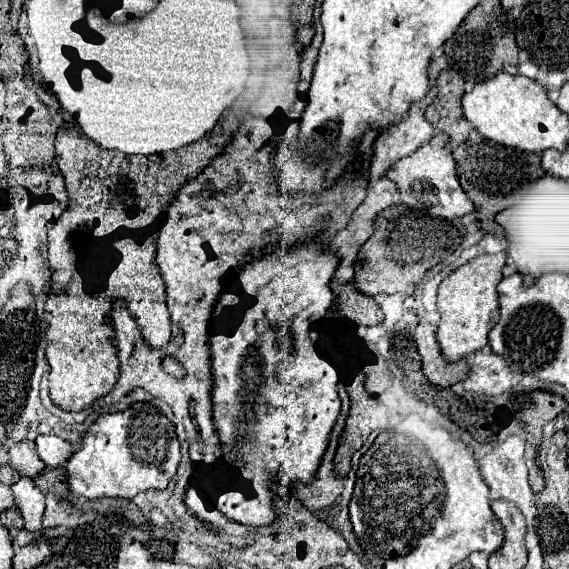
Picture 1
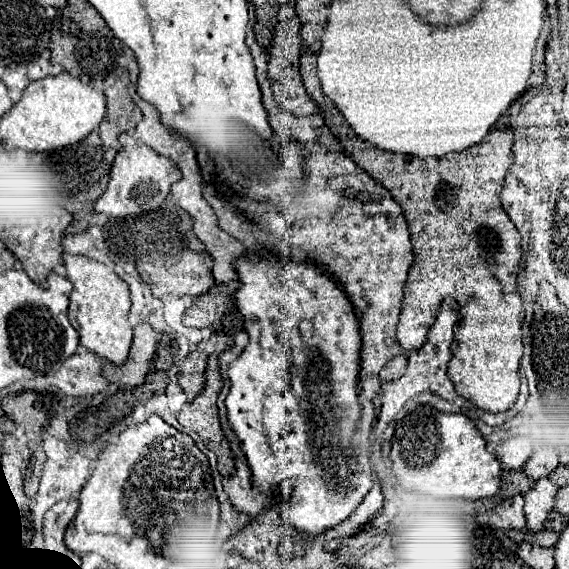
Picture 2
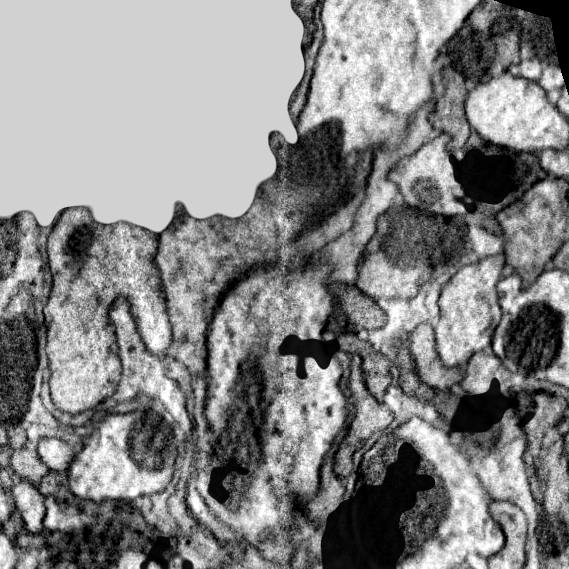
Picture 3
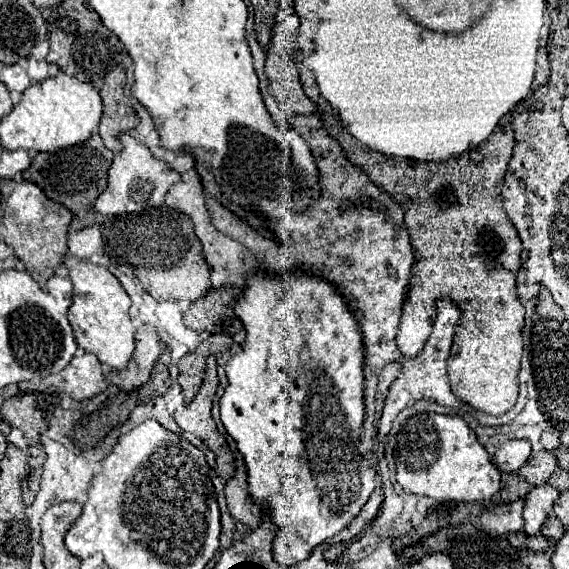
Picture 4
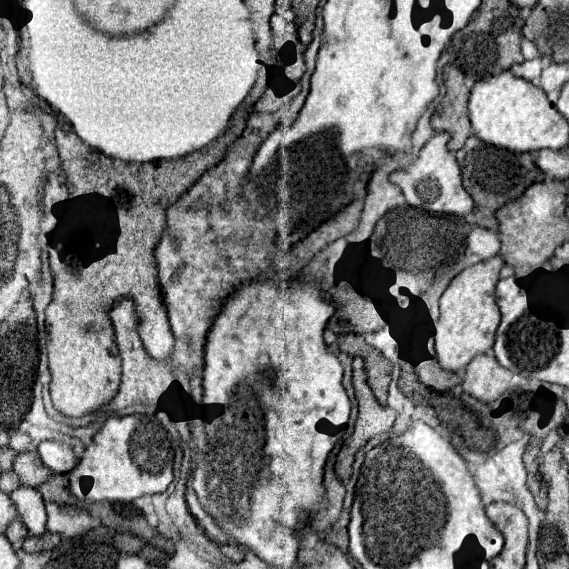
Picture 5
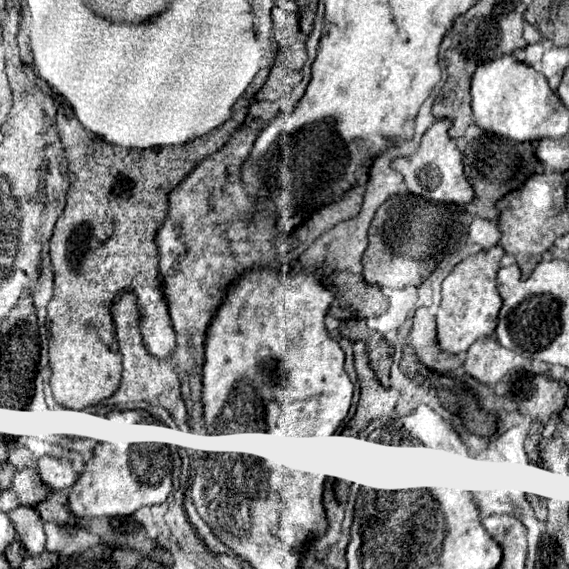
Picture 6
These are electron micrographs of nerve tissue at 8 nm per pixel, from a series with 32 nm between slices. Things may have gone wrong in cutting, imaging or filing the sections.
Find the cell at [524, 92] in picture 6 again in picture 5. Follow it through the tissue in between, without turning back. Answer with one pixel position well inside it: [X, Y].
[506, 112]

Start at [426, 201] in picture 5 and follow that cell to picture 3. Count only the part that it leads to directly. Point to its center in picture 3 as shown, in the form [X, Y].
[430, 179]

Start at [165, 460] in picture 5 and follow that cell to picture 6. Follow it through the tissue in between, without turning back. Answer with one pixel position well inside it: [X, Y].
[131, 468]

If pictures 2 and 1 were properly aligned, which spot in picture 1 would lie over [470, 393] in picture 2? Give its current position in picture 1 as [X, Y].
[98, 393]

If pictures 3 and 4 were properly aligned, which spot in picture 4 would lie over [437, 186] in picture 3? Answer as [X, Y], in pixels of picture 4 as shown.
[131, 186]

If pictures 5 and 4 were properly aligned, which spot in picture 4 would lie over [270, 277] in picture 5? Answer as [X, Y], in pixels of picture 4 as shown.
[298, 277]

